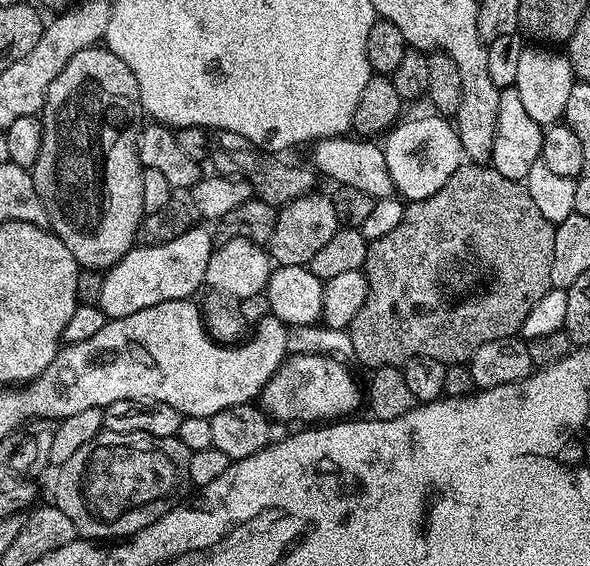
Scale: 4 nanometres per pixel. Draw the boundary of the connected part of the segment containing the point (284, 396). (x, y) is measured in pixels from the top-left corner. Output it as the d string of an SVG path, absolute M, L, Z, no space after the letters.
M289 355L265 384L258 397L259 407L273 421L285 420L288 424L300 423L296 424L300 426L351 417L359 404L361 407L362 388L340 364L343 363L331 356Z

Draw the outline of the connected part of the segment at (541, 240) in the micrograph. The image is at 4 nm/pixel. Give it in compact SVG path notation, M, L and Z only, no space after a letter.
M465 162L460 165L450 178L446 178L446 186L438 190L430 198L413 200L405 207L402 220L395 226L390 234L386 234L381 240L369 243L368 256L364 259L363 273L368 283L366 302L358 314L354 314L352 323L346 331L352 343L352 356L360 359L368 367L375 370L382 366L395 364L403 366L410 358L425 356L426 358L438 358L443 364L467 364L471 360L474 350L483 346L485 342L494 342L494 338L510 338L517 335L526 322L526 314L538 303L538 298L546 294L552 287L550 282L550 262L554 258L554 234L556 225L551 224L547 218L534 206L534 198L530 198L527 187L521 181L502 178L498 170L483 164Z

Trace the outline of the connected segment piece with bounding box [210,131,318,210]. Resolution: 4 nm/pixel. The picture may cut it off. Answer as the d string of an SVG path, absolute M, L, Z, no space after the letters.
M217 131L214 136L214 147L210 152L210 164L222 176L245 181L252 186L255 199L260 204L269 204L274 209L281 209L285 204L294 202L300 196L309 195L318 181L318 176L311 167L295 168L292 164L283 164L283 159L262 152L250 143L242 134Z

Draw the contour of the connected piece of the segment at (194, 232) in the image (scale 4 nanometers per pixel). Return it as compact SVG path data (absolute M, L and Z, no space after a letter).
M193 226L189 232L182 234L182 238L174 238L174 242L161 248L129 247L128 253L120 257L117 264L113 264L103 273L104 281L100 284L98 307L105 317L129 316L138 310L146 310L146 306L158 306L158 302L186 300L195 297L196 287L204 284L206 266L210 262L214 247L211 234L200 227L204 226Z

